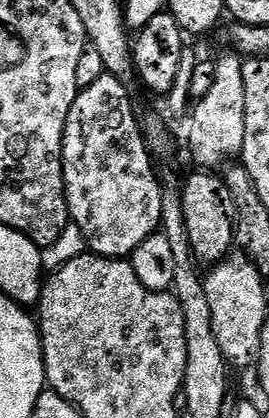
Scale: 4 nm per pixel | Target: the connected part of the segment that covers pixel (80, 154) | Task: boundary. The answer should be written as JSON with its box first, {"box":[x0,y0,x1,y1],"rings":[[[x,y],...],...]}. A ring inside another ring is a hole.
{"box":[63,73,163,259],"rings":[[[103,73],[97,83],[89,83],[89,87],[80,89],[73,107],[69,107],[69,119],[65,119],[65,135],[63,136],[63,187],[67,191],[67,208],[70,220],[83,233],[83,240],[86,248],[97,254],[98,257],[118,257],[120,259],[130,258],[137,247],[149,235],[153,235],[163,224],[163,185],[159,177],[155,174],[155,169],[151,166],[153,153],[148,146],[144,130],[139,129],[139,121],[135,118],[135,109],[131,106],[131,97],[128,86],[121,83],[121,79],[114,77],[112,73]]]}

